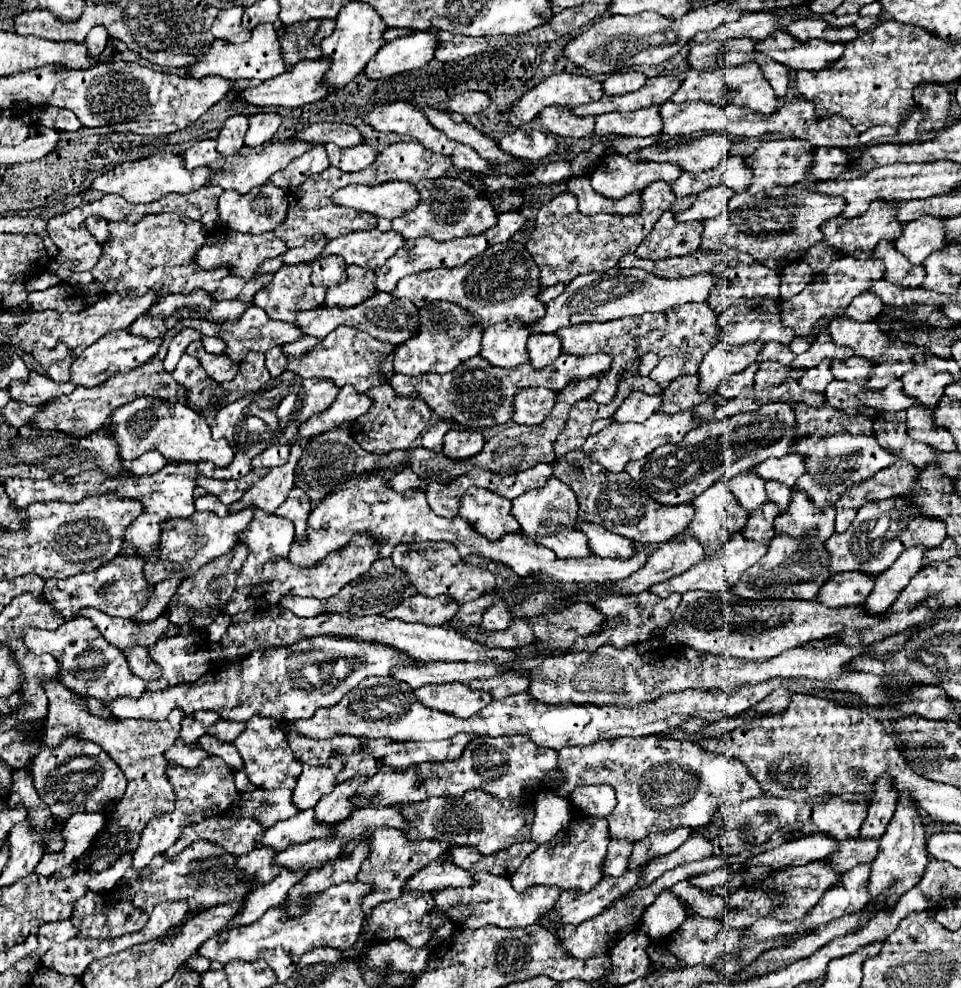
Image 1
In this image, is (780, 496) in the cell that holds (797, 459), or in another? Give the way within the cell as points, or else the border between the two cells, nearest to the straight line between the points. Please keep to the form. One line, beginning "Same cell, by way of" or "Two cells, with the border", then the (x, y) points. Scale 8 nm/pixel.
Two cells, with the border (765, 481), (778, 480), (780, 483), (786, 484), (791, 489)

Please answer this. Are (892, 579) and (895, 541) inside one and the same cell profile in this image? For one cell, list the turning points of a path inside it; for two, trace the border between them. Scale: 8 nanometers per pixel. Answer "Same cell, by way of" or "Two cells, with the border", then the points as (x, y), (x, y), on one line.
Two cells, with the border (877, 576), (887, 571), (887, 568), (890, 568), (907, 548), (917, 544), (924, 544), (930, 549)

